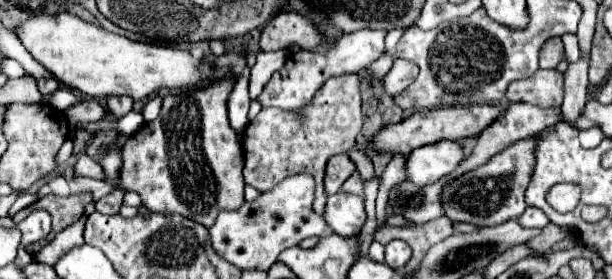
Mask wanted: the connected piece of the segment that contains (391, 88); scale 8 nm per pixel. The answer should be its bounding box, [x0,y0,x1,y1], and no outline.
[385,59,419,95]

